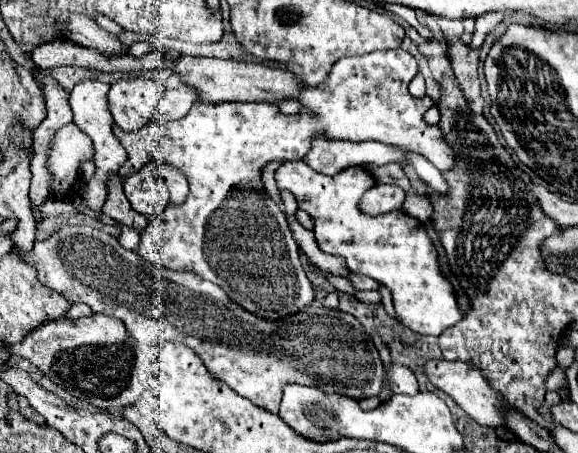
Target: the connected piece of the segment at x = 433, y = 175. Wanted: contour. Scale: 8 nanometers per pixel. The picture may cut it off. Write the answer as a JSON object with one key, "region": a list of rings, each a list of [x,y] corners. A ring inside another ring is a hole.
{"region":[[[317,135],[313,140],[313,147],[311,153],[305,156],[305,163],[323,173],[325,175],[335,175],[343,169],[347,169],[349,165],[363,165],[363,163],[371,163],[371,165],[387,165],[387,163],[407,163],[409,167],[413,167],[417,171],[417,175],[429,183],[437,193],[445,193],[447,185],[439,173],[437,167],[433,167],[431,161],[427,161],[423,155],[415,153],[415,151],[405,151],[397,145],[387,145],[387,143],[379,143],[379,141],[365,141],[365,143],[351,143],[351,141],[331,141],[323,135]]]}

